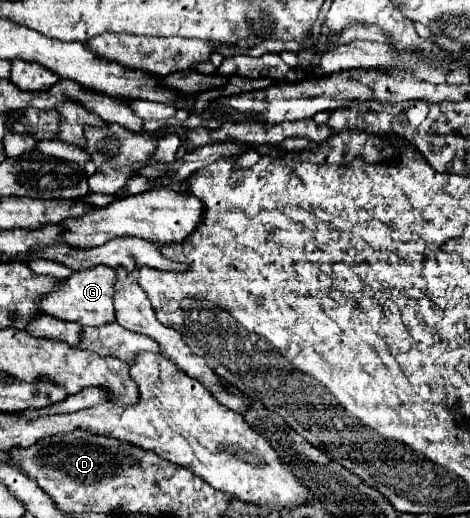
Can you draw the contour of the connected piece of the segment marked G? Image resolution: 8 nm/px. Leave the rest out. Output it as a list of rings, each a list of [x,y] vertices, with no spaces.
[[[99,265],[95,269],[77,271],[71,277],[63,279],[57,291],[51,291],[49,295],[45,295],[45,299],[41,299],[41,311],[45,315],[53,315],[63,321],[75,321],[81,325],[101,327],[105,323],[113,323],[115,321],[115,307],[113,307],[115,281],[117,281],[117,273],[113,271],[113,267]]]

